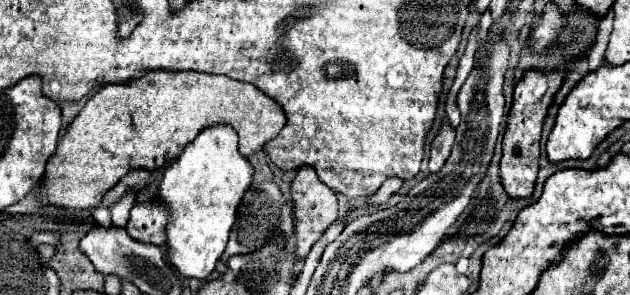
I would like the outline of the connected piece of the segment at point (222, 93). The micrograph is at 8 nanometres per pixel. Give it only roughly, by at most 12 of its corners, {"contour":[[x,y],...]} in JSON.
{"contour":[[147,71],[103,85],[37,189],[97,207],[217,123],[249,159],[285,127],[251,83]]}

